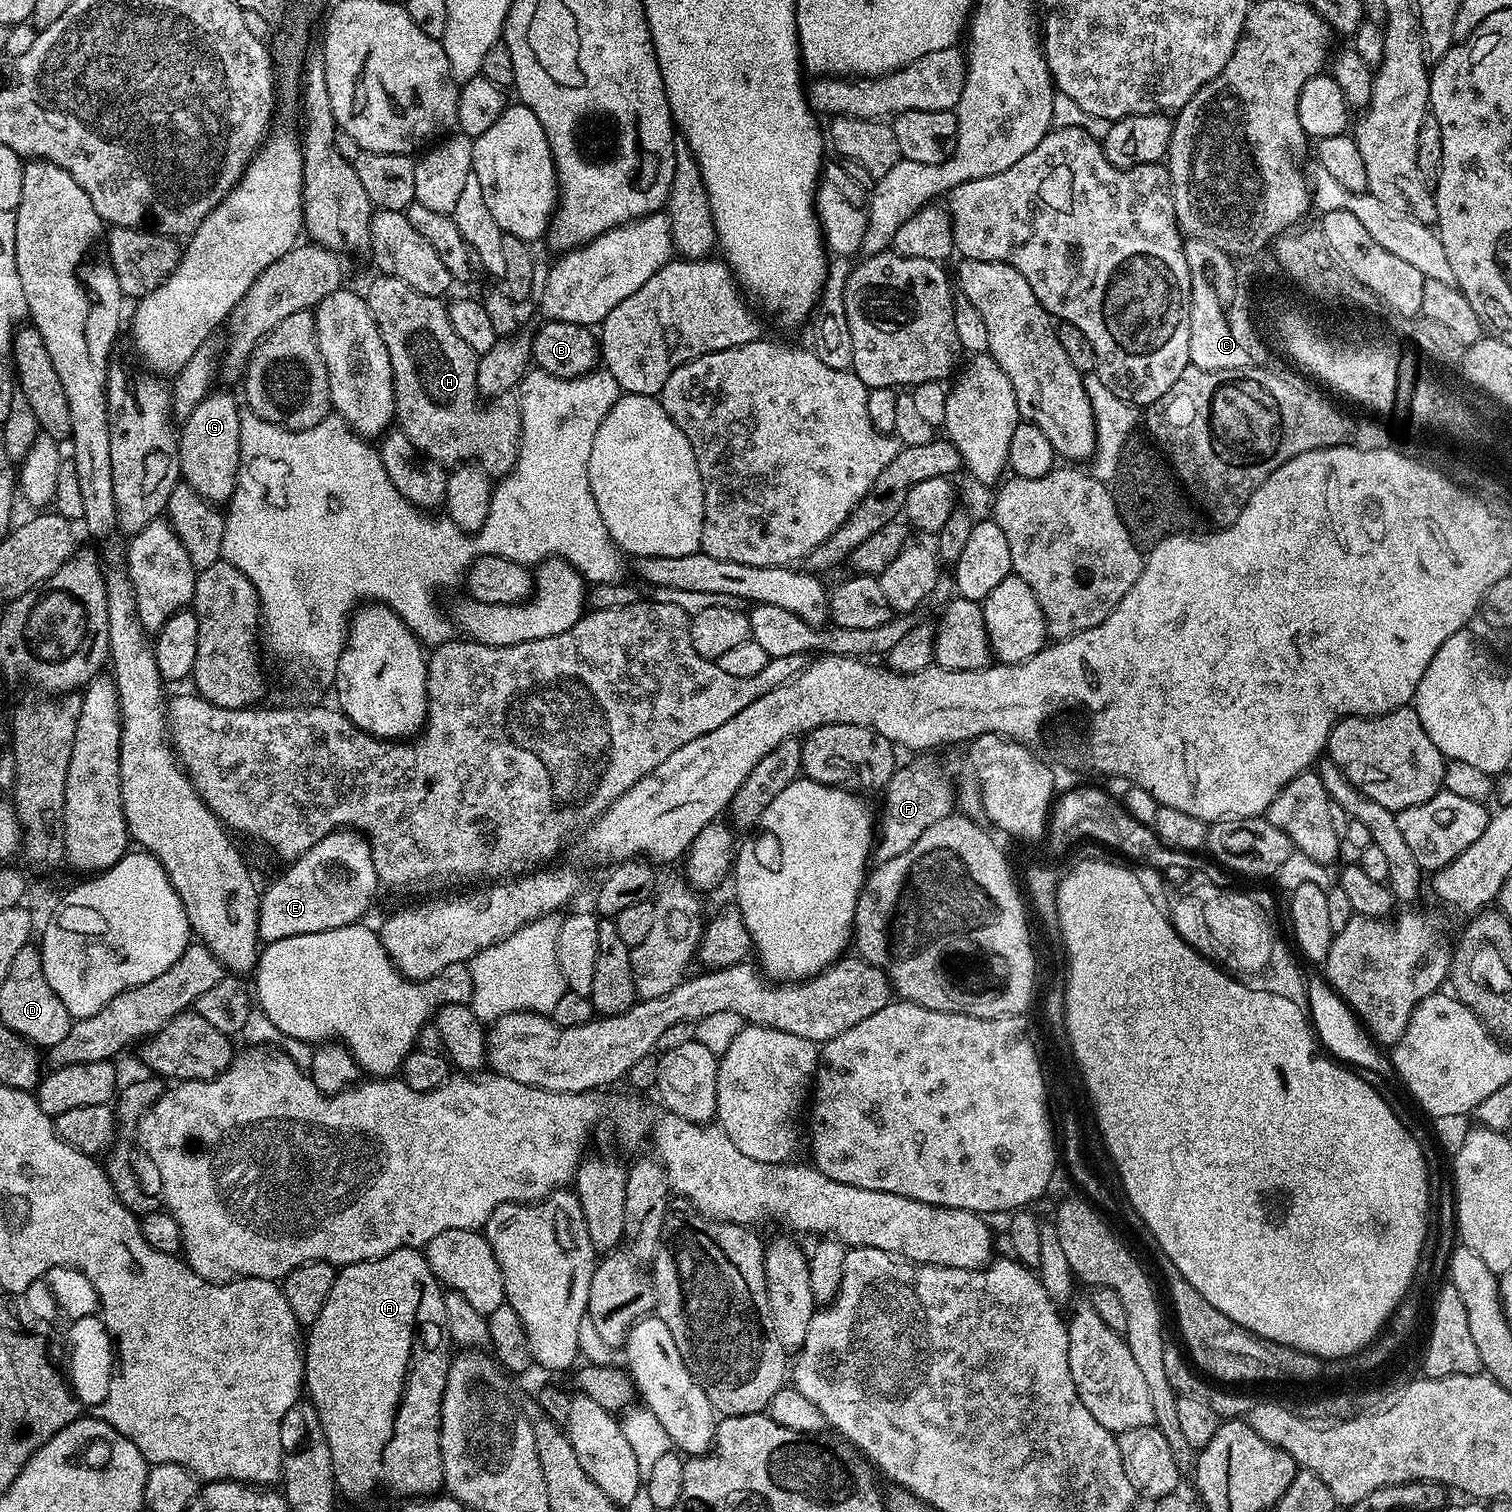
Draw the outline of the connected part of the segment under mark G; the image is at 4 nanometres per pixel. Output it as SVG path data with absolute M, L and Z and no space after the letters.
M213 390L194 406L194 414L183 420L178 432L178 462L183 483L217 506L227 505L236 492L236 479L240 473L240 413L241 409L236 408L236 400L230 393Z

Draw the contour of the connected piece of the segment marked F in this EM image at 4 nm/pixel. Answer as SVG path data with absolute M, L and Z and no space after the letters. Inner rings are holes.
M916 758L913 764L897 767L896 772L890 778L888 787L883 789L884 809L878 812L878 831L874 836L874 860L876 864L885 864L890 862L890 858L898 858L898 854L906 854L906 850L910 850L910 846L914 846L914 842L918 842L918 838L922 838L922 834L926 834L926 830L930 830L930 826L934 826L934 822L938 822L942 818L953 815L954 805L957 803L958 796L954 791L954 784L948 781L948 776L944 773L944 768L936 760L920 760L924 758Z

